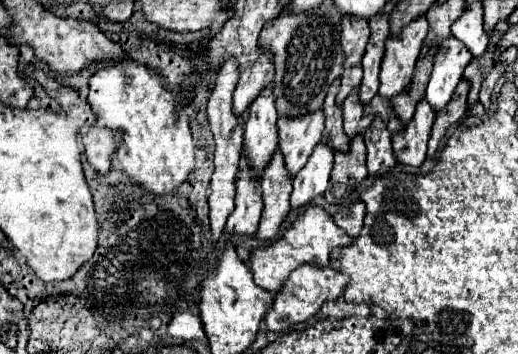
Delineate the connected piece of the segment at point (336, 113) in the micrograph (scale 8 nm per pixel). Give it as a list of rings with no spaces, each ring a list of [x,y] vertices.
[[[340,78],[332,82],[332,86],[330,86],[328,94],[326,94],[326,100],[324,100],[326,128],[324,128],[322,140],[324,140],[328,146],[332,146],[334,150],[346,152],[346,150],[348,150],[348,144],[350,144],[350,138],[346,136],[346,132],[344,132],[344,128],[342,128],[342,108],[336,106],[338,86],[340,86]]]

